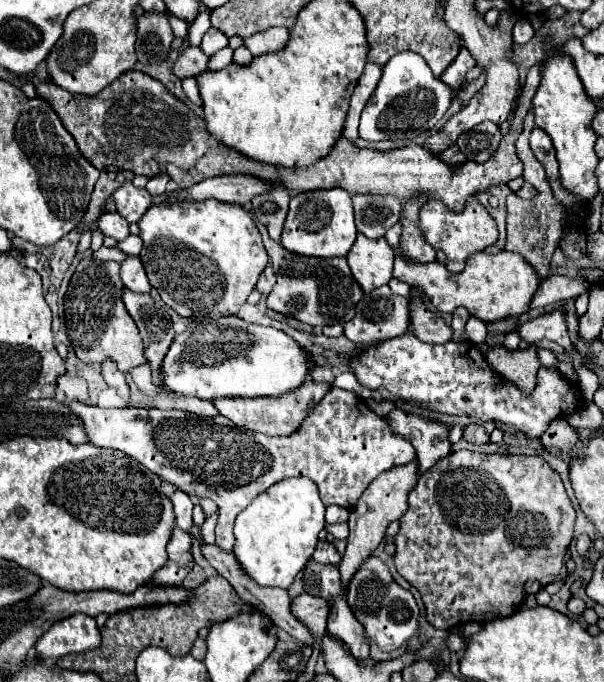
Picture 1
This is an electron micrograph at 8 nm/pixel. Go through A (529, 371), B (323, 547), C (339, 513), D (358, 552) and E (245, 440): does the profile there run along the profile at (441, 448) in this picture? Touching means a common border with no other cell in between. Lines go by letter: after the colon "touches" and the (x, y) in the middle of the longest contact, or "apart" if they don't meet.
A: apart
B: apart
C: apart
D: touches (418, 465)
E: touches (402, 436)

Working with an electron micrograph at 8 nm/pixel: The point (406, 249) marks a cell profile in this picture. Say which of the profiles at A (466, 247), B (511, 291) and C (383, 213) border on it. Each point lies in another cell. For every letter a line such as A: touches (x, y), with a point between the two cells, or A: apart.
A: touches (421, 229)
B: touches (410, 262)
C: touches (401, 211)

